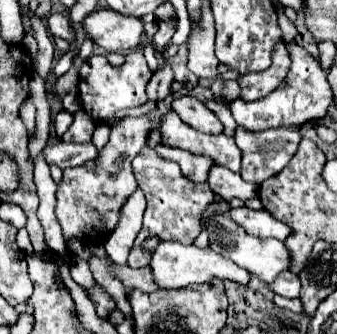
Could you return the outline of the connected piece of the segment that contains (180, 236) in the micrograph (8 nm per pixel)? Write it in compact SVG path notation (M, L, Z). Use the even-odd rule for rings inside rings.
M144 147L140 155L134 157L132 169L134 169L138 187L144 191L148 205L144 211L142 231L138 233L128 255L128 267L146 267L150 261L150 255L142 253L142 241L152 235L158 235L162 241L178 241L184 245L192 245L198 233L202 231L202 213L212 203L214 193L210 191L210 187L206 187L206 183L186 181L180 173L178 163L160 159L156 151L150 147ZM166 215L170 215L170 219L166 219Z

